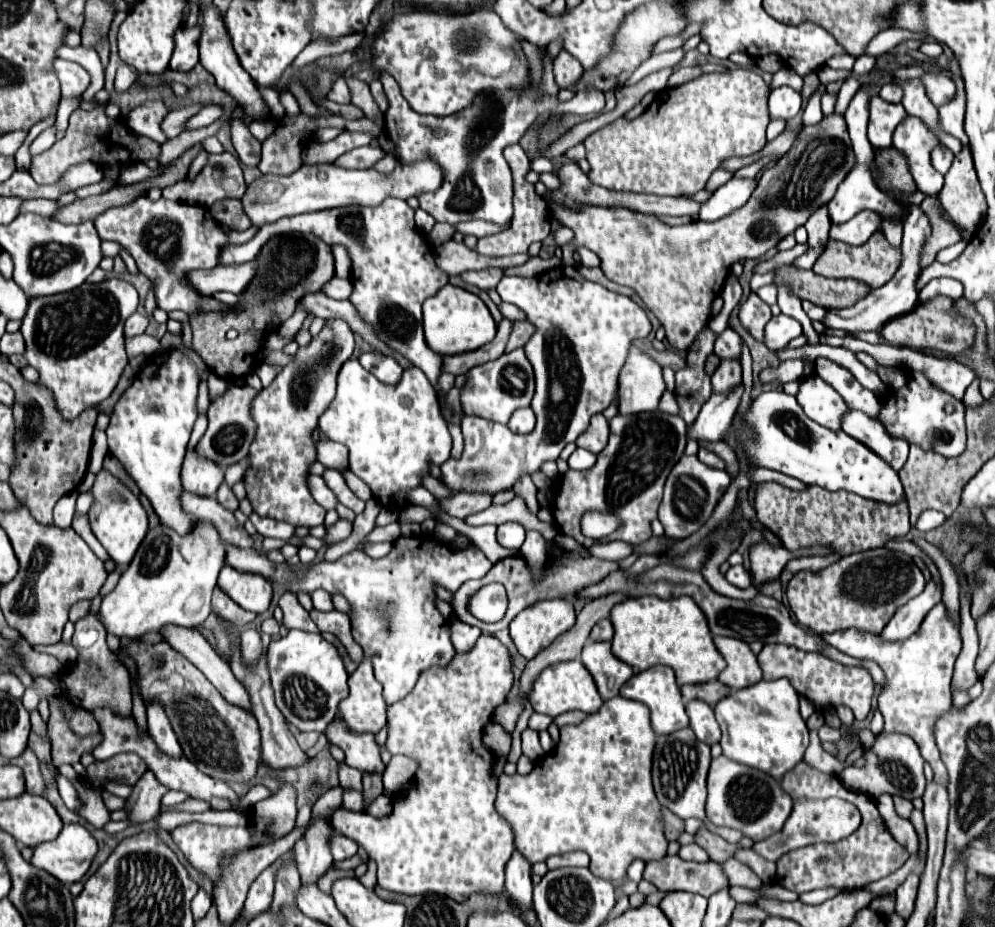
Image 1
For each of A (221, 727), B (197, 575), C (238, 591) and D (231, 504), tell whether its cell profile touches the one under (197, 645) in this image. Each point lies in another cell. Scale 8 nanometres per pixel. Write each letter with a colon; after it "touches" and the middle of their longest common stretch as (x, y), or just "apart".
A: touches (207, 678)
B: touches (177, 625)
C: apart
D: apart

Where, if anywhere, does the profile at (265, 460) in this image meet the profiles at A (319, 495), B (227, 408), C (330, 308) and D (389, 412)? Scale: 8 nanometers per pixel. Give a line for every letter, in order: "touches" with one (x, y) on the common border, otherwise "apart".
A: touches (313, 496)
B: touches (253, 422)
C: touches (344, 321)
D: touches (335, 393)

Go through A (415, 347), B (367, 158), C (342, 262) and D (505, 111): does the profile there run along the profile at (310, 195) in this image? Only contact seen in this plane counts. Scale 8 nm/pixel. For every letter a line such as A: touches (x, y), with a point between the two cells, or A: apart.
A: touches (332, 208)
B: touches (351, 168)
C: apart
D: touches (424, 159)

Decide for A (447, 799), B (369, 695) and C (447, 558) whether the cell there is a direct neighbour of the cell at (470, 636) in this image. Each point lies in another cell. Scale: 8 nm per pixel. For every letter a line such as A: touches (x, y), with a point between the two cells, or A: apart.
A: touches (472, 646)
B: apart
C: touches (451, 639)

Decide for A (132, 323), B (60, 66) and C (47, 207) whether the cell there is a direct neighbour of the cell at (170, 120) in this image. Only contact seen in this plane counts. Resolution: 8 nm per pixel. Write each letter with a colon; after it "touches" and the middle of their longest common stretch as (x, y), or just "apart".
A: apart
B: apart
C: apart

